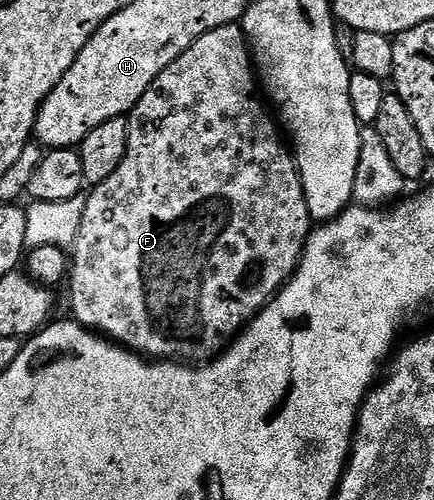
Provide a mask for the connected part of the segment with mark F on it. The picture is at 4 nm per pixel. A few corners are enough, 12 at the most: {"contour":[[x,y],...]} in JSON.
{"contour":[[243,28],[127,114],[71,316],[219,357],[314,222]]}

